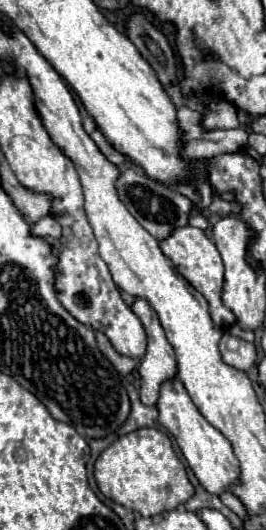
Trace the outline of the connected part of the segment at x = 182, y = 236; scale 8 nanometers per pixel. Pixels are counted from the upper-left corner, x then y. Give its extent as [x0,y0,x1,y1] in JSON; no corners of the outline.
[159,225,235,327]

